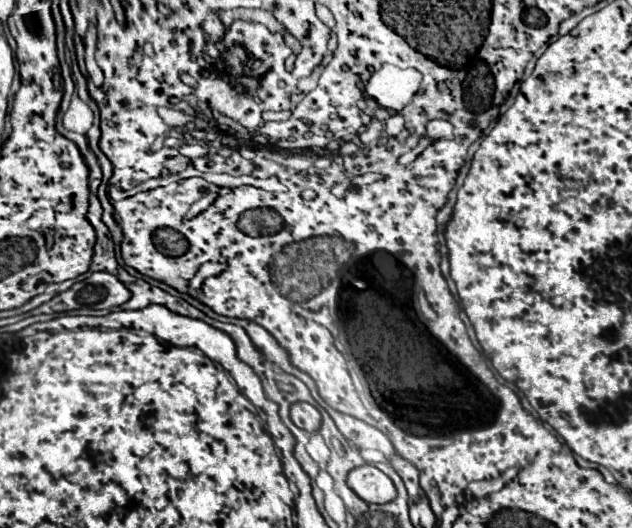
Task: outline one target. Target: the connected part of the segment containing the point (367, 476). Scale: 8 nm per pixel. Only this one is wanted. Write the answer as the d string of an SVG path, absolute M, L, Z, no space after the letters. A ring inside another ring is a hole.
M364 464L348 474L348 486L366 502L386 504L396 498L394 482L378 468Z

